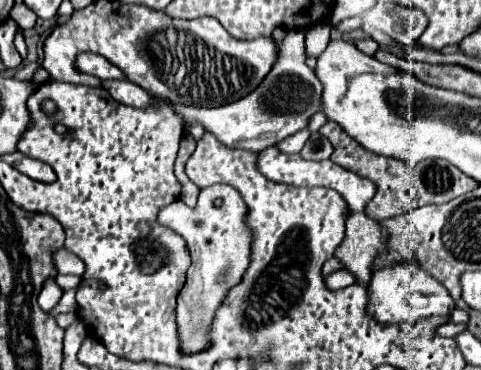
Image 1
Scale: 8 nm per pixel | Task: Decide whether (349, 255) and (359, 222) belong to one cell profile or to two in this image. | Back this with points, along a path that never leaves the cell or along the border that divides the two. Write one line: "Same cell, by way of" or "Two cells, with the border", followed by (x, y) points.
Same cell, by way of (355, 238)

